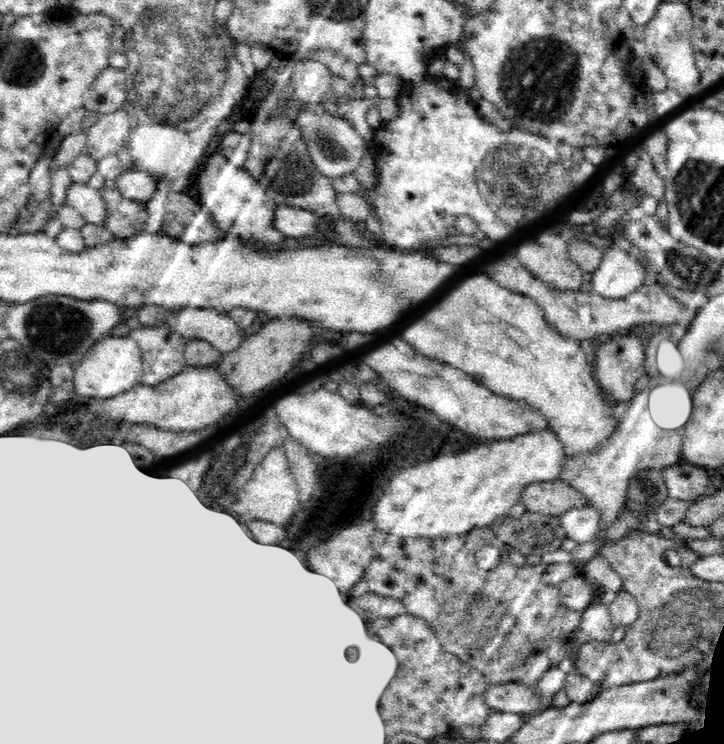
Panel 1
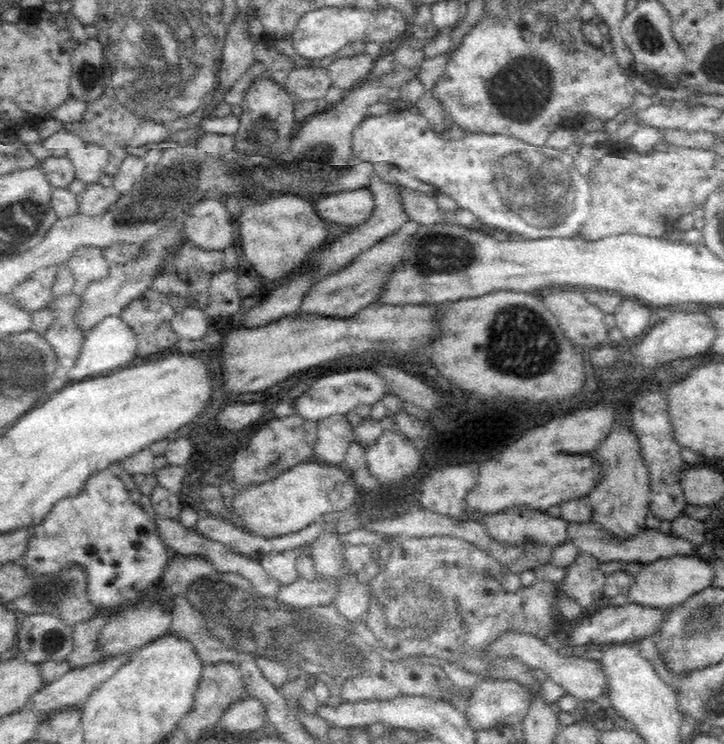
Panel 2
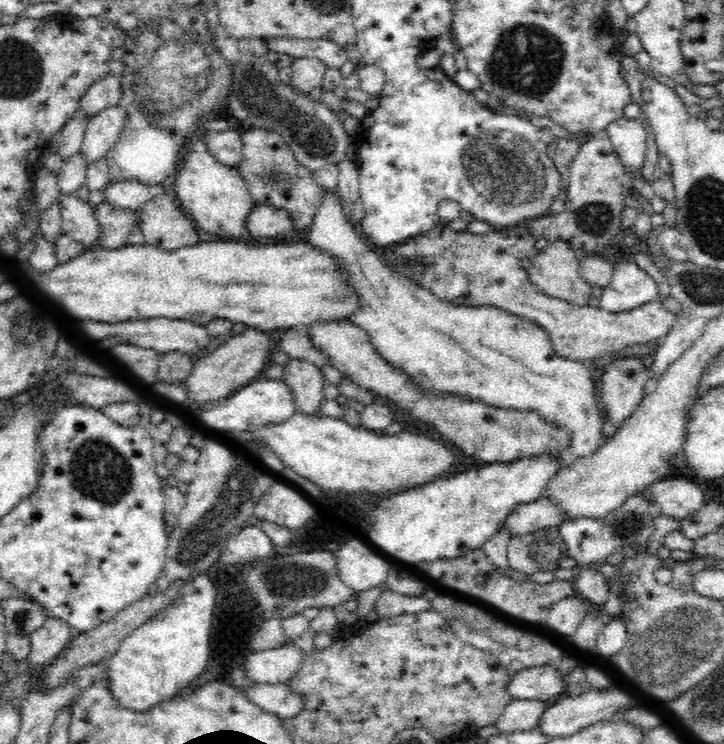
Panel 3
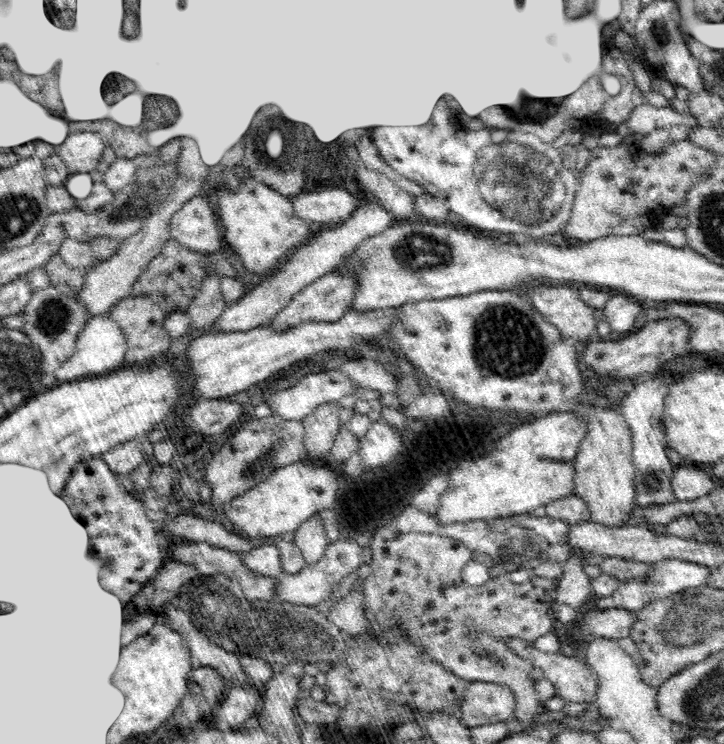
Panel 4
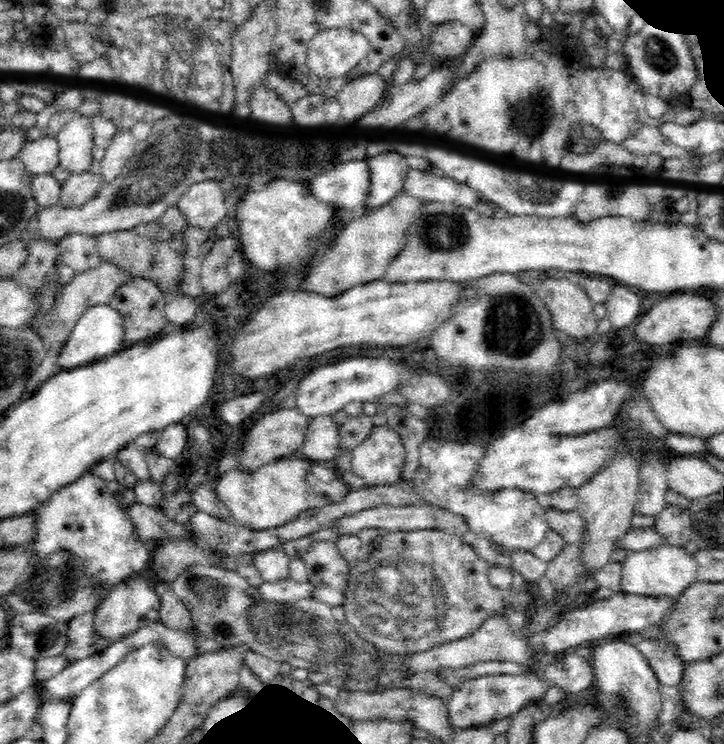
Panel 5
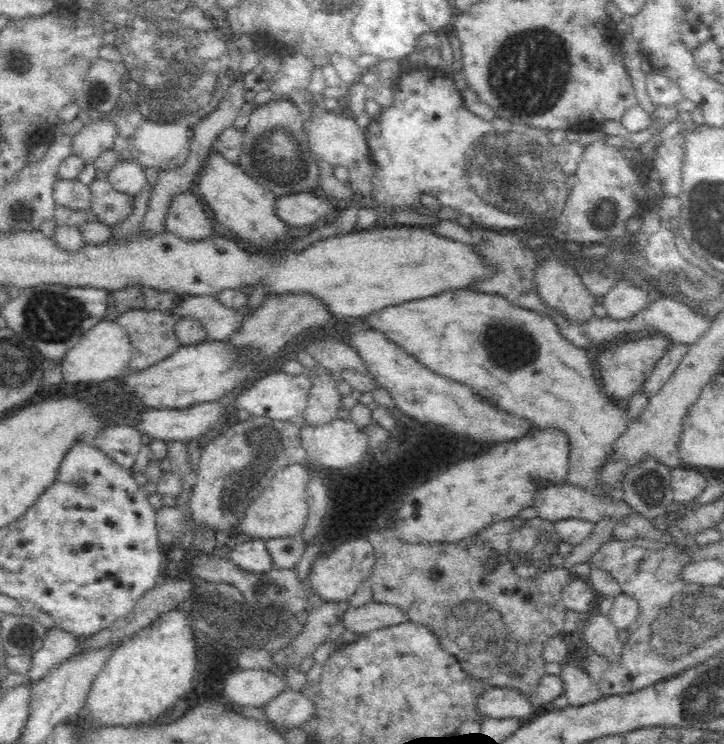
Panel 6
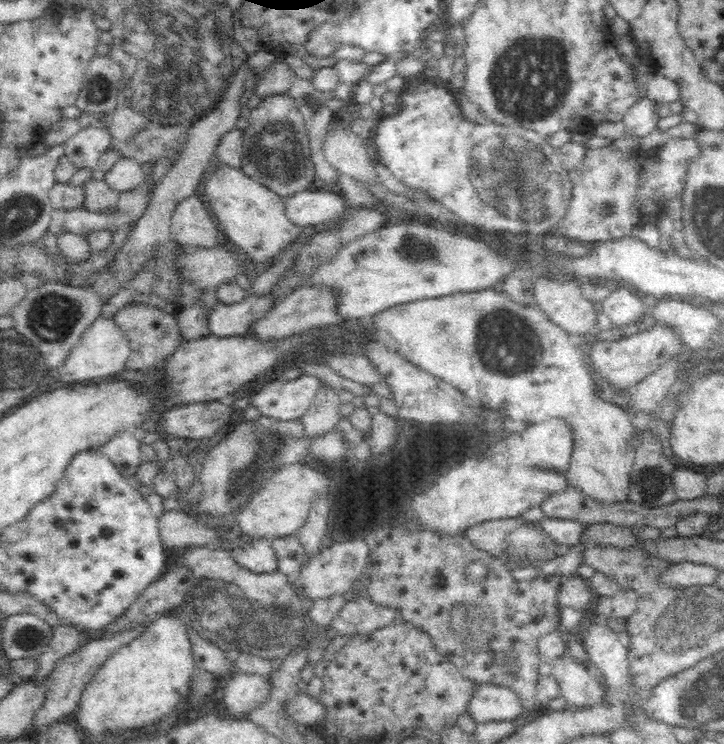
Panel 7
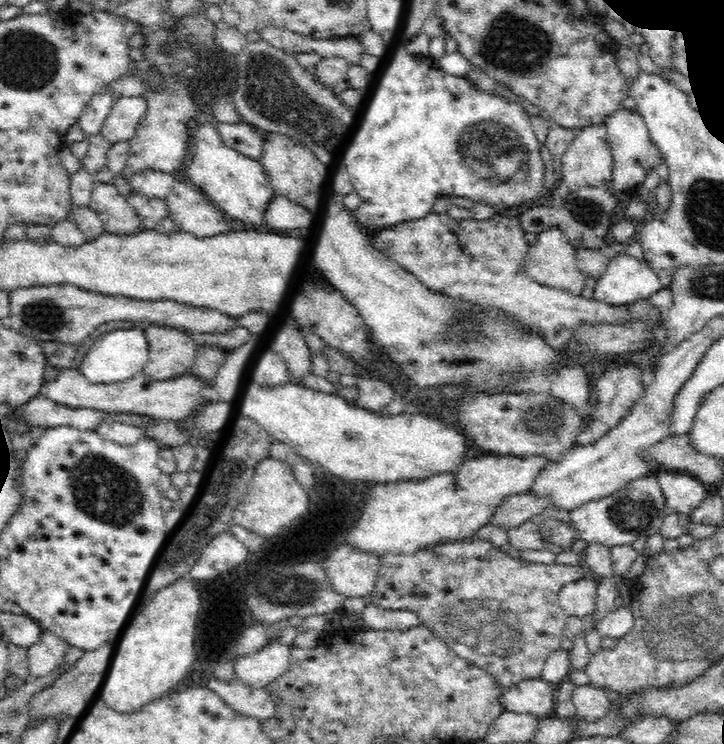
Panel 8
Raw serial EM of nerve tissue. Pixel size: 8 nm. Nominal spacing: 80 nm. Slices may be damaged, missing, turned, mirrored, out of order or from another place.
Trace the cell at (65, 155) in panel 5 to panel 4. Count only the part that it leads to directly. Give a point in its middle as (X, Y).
(82, 153)

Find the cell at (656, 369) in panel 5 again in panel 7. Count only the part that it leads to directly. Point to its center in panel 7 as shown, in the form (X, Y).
(719, 424)

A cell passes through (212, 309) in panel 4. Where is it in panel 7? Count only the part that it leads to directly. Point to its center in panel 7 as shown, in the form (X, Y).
(194, 322)

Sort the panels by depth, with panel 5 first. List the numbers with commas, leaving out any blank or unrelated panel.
5, 2, 4, 7, 6, 1, 3, 8

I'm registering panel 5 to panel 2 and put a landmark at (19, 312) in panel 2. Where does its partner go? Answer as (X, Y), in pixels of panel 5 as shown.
(9, 301)

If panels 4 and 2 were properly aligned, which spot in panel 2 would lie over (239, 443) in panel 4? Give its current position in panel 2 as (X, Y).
(251, 444)

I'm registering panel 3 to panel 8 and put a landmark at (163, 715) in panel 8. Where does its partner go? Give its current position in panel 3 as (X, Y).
(181, 709)

